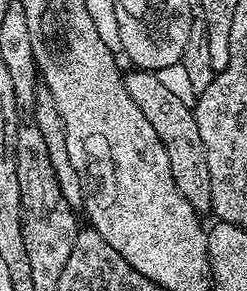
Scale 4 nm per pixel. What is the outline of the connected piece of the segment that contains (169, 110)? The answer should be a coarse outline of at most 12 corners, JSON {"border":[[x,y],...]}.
{"border":[[138,68],[123,79],[161,140],[179,189],[211,210],[194,109]]}

